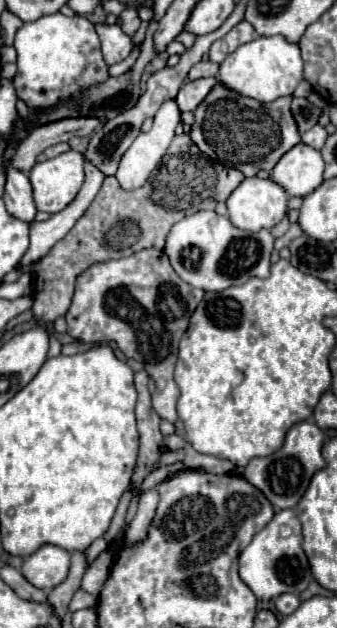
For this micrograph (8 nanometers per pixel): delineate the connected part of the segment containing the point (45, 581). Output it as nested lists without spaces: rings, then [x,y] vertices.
[[[43,545],[23,561],[25,579],[39,589],[57,587],[69,573],[71,555],[57,545]]]

